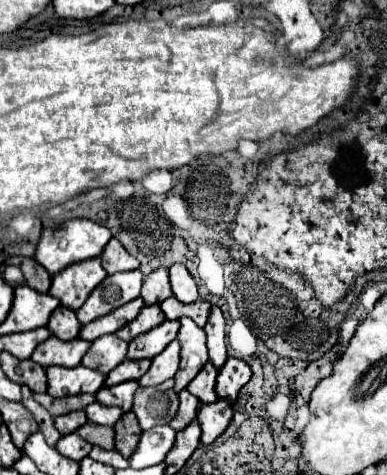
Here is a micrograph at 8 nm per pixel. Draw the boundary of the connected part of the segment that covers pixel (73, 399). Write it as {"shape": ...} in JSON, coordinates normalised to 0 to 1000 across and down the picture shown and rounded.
{"shape":[[[88,829],[93,846],[103,846],[134,876],[176,872],[191,863],[217,863],[227,851],[248,846],[243,834],[233,829],[207,829],[207,834],[176,834],[176,838],[134,838],[129,829]]]}

